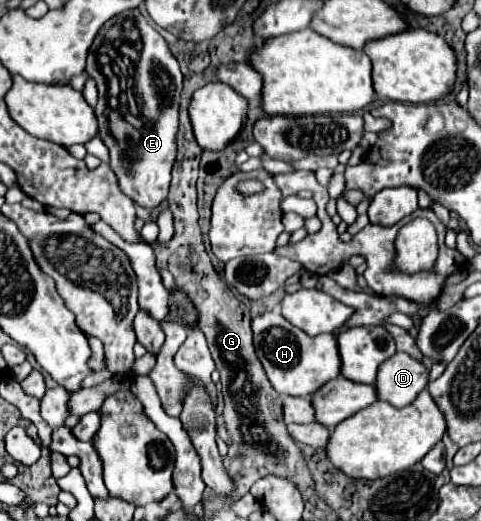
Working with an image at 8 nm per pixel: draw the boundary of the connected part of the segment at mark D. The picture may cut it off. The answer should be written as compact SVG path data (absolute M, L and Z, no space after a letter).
M396 352L378 370L376 390L380 400L396 408L408 406L428 384L428 368L410 354Z

